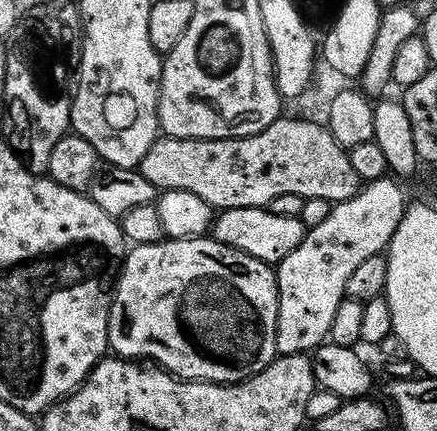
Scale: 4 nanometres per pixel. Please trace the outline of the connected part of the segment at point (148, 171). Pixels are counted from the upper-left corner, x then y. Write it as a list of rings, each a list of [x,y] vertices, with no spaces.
[[[278,116],[277,120],[263,131],[246,137],[224,137],[200,141],[199,139],[179,139],[178,137],[158,136],[157,141],[143,155],[139,166],[140,173],[158,191],[167,189],[186,189],[199,195],[214,210],[234,209],[235,207],[267,207],[271,199],[279,195],[299,195],[314,197],[332,203],[351,199],[360,190],[363,182],[351,167],[349,150],[339,144],[324,124],[317,121],[304,121],[301,117]]]

